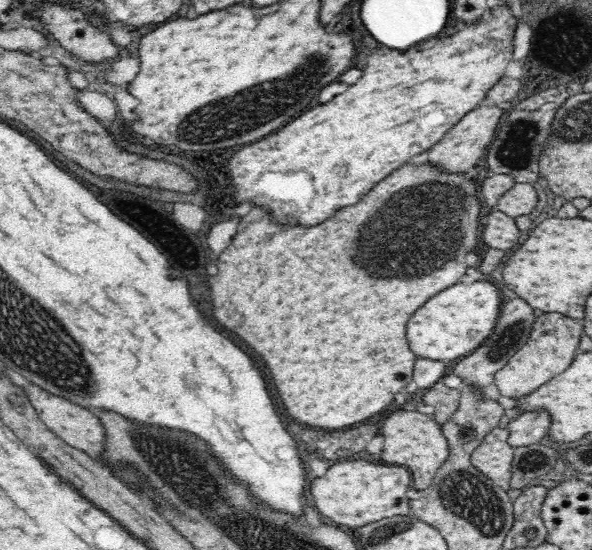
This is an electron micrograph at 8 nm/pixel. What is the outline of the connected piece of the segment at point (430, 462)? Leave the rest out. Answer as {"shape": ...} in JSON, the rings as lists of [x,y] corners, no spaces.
{"shape":[[[405,409],[391,414],[383,426],[377,430],[385,438],[385,446],[378,457],[387,465],[399,465],[410,470],[412,476],[411,488],[415,491],[423,491],[431,486],[438,468],[448,459],[449,443],[443,436],[442,425],[433,415],[421,414],[417,411]]]}

